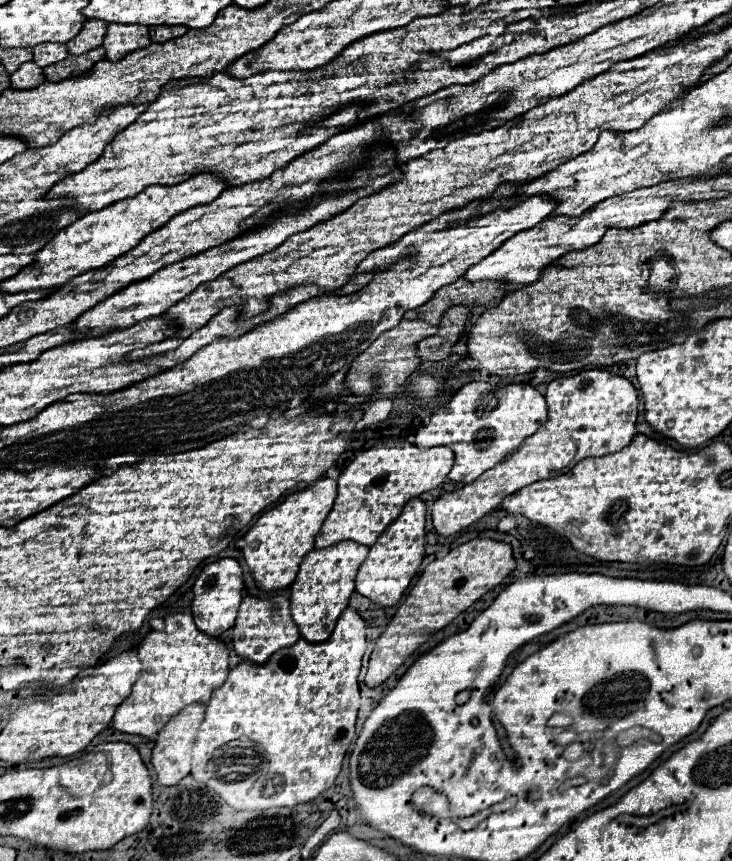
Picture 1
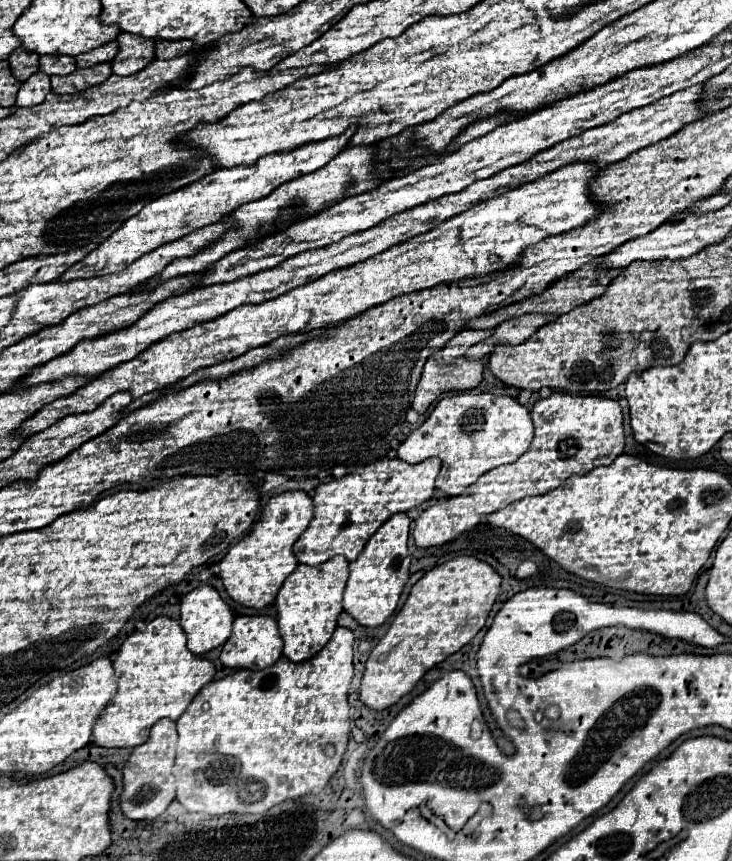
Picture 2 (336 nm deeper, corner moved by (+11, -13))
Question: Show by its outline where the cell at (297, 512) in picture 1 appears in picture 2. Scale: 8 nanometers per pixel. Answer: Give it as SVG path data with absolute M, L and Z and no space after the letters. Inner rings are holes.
M287 491L281 495L273 495L259 521L251 527L251 531L235 543L227 555L219 563L219 577L223 581L229 597L243 607L263 609L271 605L281 589L283 581L295 571L297 559L293 555L293 543L307 529L313 519L313 501L305 491Z

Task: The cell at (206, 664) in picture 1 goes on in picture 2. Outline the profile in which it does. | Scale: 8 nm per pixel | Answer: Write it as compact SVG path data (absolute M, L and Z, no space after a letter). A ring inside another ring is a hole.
M157 617L145 631L137 631L125 639L113 661L117 693L105 707L101 719L93 725L91 741L99 747L137 747L147 741L151 725L159 719L179 719L193 697L215 677L215 665L205 657L189 651L185 633L175 619Z

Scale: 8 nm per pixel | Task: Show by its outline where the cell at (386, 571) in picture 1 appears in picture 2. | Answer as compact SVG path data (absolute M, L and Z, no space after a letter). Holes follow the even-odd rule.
M397 513L387 519L385 525L367 541L361 555L349 563L349 581L343 593L343 609L363 627L383 625L397 609L401 591L409 579L409 517L407 513Z

